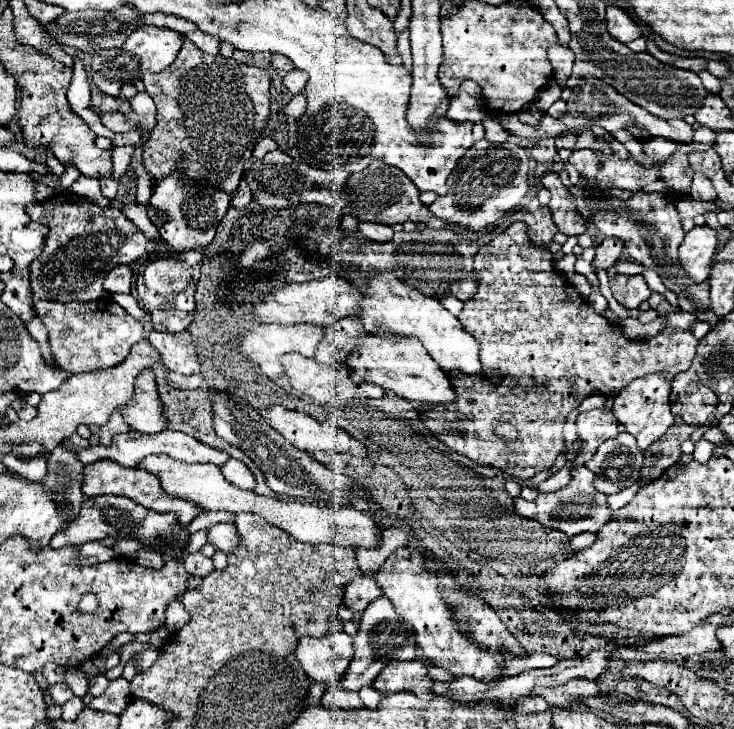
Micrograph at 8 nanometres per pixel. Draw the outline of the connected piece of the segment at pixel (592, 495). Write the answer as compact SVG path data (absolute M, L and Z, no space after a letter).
M576 467L572 471L572 481L554 493L540 493L534 501L526 501L522 497L516 497L514 509L518 515L528 517L528 519L536 519L550 529L560 529L568 537L574 537L584 531L598 533L600 527L604 527L612 519L610 507L606 503L606 495L598 493L594 489L594 473L590 473L590 469L586 469L586 467Z

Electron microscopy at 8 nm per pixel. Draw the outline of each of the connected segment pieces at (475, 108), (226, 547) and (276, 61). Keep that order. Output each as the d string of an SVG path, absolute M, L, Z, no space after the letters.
M460 93L450 99L450 109L446 113L454 121L482 121L486 117L486 111L482 111L482 105L478 103L476 97L468 93Z
M216 523L208 529L208 543L224 553L230 553L238 545L238 541L240 541L240 537L238 537L238 531L234 525Z
M274 53L274 55L272 55L270 63L272 63L272 69L282 71L292 71L292 69L294 69L294 63L292 63L288 57L282 57L282 55L278 55L278 53Z

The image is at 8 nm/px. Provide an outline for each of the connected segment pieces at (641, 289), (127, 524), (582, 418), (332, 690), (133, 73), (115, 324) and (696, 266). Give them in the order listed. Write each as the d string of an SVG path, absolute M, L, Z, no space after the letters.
M616 275L610 279L610 289L614 299L628 309L636 309L642 301L648 301L652 293L642 275Z
M98 495L98 497L84 499L78 519L66 531L58 531L52 537L50 547L60 549L60 547L70 545L70 543L82 545L86 541L102 541L104 537L114 537L114 539L136 537L136 539L142 539L146 549L158 551L166 559L170 559L186 543L186 537L188 537L186 527L178 527L172 523L174 523L174 513L154 513L154 511L150 511L150 509L146 509L146 507L134 503L132 499L126 499L126 497Z
M600 407L600 409L580 413L576 425L578 425L578 439L584 443L582 453L574 459L576 465L584 465L594 455L600 443L618 435L618 421L614 417L612 407L610 409Z
M334 685L326 687L322 695L322 705L324 707L334 707L334 709L360 709L362 699L356 693L346 693Z
M144 25L134 31L122 45L122 49L104 49L102 53L94 53L92 59L92 81L100 87L100 91L108 95L118 95L124 83L134 83L142 77L144 71L162 71L176 59L176 53L182 47L182 33L170 29L158 29L152 25Z
M36 301L38 319L48 329L48 341L54 361L68 369L70 373L84 373L90 369L118 365L130 348L144 339L142 323L132 319L114 301L104 303L56 303L56 301Z
M708 225L694 227L692 231L686 233L682 245L678 247L678 257L680 257L680 267L686 273L686 277L692 283L704 283L710 275L710 263L712 255L716 251L718 239L716 239L716 229Z

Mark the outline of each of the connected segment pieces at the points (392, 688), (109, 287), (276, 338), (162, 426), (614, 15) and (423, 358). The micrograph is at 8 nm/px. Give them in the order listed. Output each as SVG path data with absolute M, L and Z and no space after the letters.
M420 659L390 661L372 685L384 695L398 691L414 691L420 699L426 701L430 699L430 691L432 691L432 679L424 667L424 661Z
M116 265L104 279L104 289L108 293L130 293L132 283L132 267L130 265Z
M300 323L300 325L258 325L250 331L246 331L242 335L240 341L240 351L244 357L248 357L250 361L254 361L260 371L270 377L270 379L278 379L282 377L282 355L286 353L300 353L304 357L312 357L316 345L322 341L324 337L324 329L320 325L312 325L312 323Z
M142 371L136 377L134 397L122 407L122 415L126 423L140 433L160 433L170 429L152 371Z
M610 5L606 9L606 23L608 23L610 35L622 43L628 43L628 41L642 37L640 25L628 15L628 11L624 11L616 5Z
M376 335L372 339L366 339L360 345L360 349L346 361L346 365L352 369L352 379L356 383L366 381L366 383L380 385L408 399L416 407L434 409L434 407L448 407L456 403L456 391L448 375L442 373L442 369L426 353L426 349L414 339L402 339L396 343L392 339Z

